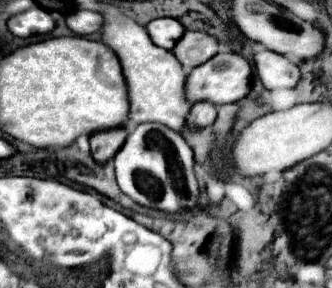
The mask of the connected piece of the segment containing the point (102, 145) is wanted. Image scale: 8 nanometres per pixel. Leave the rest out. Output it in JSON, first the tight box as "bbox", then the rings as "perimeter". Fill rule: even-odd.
{"bbox":[90,128,126,164],"perimeter":[[[116,128],[116,130],[106,130],[90,136],[90,148],[92,148],[92,158],[98,164],[108,162],[120,148],[122,142],[126,140],[126,128]]]}

